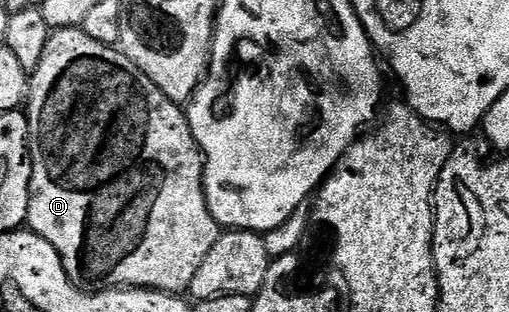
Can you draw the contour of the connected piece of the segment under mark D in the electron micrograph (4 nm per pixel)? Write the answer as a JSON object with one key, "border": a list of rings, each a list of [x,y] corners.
{"border":[[[76,26],[63,27],[50,34],[37,66],[31,71],[27,114],[33,153],[27,227],[39,237],[43,237],[43,241],[47,241],[51,249],[55,249],[55,253],[59,253],[59,261],[63,261],[63,269],[69,280],[79,288],[93,291],[152,289],[170,293],[188,292],[199,265],[203,265],[207,253],[211,253],[211,245],[215,245],[223,231],[217,226],[215,217],[211,217],[205,204],[205,156],[191,133],[186,112],[172,99],[167,98],[152,81],[134,70],[123,58],[120,50],[114,49],[108,43],[95,41],[95,37],[87,37],[87,33],[82,31],[80,26]]]}

